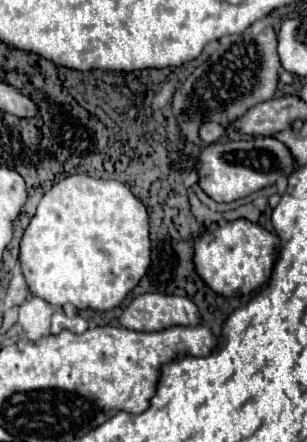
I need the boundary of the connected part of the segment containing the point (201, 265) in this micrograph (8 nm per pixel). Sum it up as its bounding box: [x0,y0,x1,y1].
[195,219,279,297]

